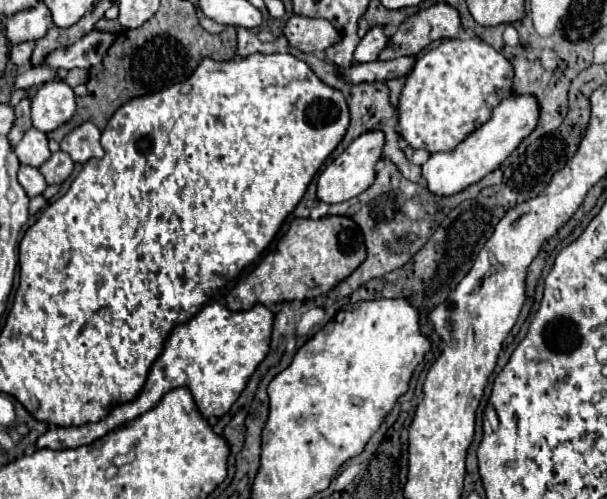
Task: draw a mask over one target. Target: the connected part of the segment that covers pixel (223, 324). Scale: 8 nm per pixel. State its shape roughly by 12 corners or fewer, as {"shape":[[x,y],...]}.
{"shape":[[217,302],[175,326],[141,394],[37,448],[91,444],[179,386],[227,414],[269,352],[275,314]]}

